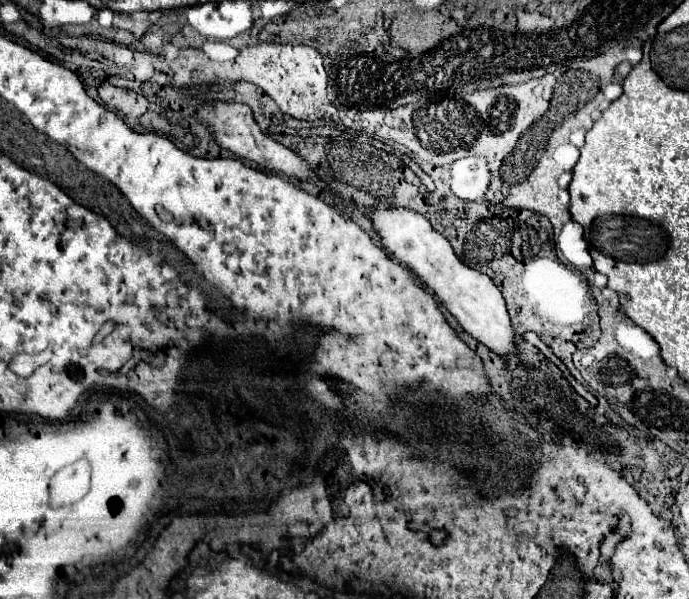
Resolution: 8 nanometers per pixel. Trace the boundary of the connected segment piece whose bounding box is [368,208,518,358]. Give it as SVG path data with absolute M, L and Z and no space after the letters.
M404 208L372 210L368 216L382 238L384 248L390 250L400 264L410 268L428 288L432 288L438 294L448 312L470 336L474 336L478 342L482 342L486 348L490 348L494 354L502 358L518 356L514 326L510 324L510 316L500 290L486 274L468 268L454 254L448 240L440 236L424 216L418 216L418 212Z

